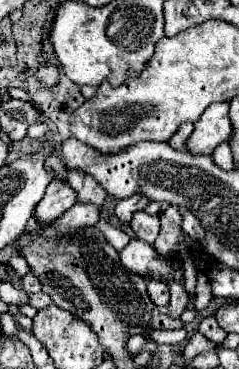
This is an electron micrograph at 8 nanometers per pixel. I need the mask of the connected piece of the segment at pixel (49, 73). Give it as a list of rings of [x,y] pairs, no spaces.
[[[48,61],[44,65],[40,65],[38,69],[38,79],[46,85],[46,87],[52,87],[58,83],[58,67],[54,61]]]

